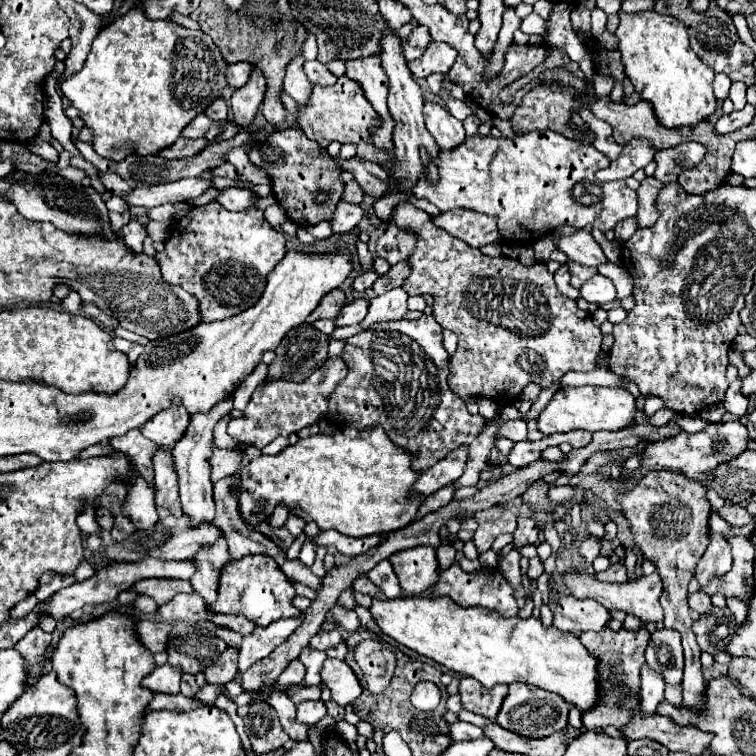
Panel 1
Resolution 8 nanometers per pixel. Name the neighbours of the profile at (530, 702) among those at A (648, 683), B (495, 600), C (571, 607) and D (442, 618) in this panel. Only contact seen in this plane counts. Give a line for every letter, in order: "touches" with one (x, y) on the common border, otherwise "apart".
A: apart
B: apart
C: apart
D: touches (542, 689)

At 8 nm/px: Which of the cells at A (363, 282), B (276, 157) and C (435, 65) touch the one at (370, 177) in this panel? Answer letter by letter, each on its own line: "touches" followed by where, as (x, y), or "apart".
A: apart
B: touches (336, 163)
C: apart

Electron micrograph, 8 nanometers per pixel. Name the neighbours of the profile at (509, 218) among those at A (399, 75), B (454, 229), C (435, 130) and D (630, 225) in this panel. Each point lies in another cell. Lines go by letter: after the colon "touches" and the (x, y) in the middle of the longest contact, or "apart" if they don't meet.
A: touches (416, 180)
B: touches (482, 213)
C: touches (454, 147)
D: touches (622, 220)

